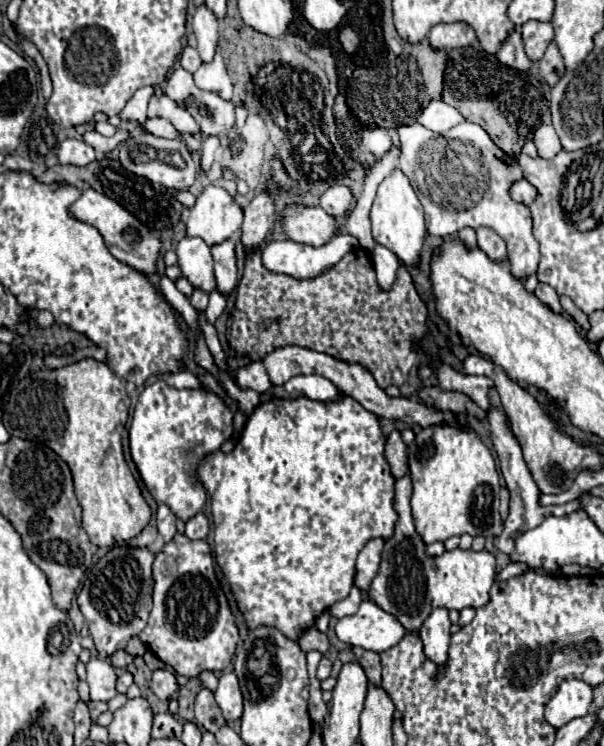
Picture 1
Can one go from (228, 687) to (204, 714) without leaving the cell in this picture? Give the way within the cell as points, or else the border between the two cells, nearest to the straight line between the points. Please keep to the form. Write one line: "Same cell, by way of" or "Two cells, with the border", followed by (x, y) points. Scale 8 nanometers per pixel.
Two cells, with the border (214, 693), (215, 700), (217, 701), (217, 704), (219, 705), (219, 708), (221, 709), (223, 716), (225, 717), (226, 723)

